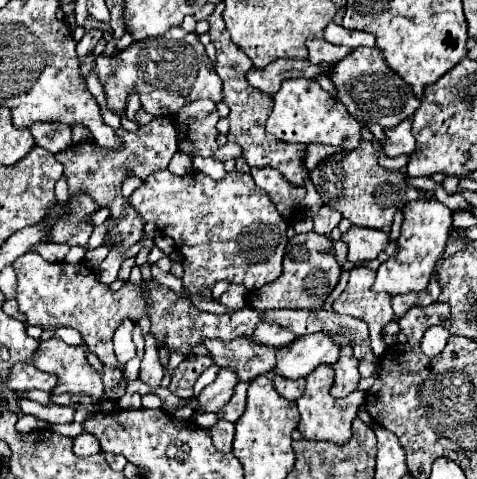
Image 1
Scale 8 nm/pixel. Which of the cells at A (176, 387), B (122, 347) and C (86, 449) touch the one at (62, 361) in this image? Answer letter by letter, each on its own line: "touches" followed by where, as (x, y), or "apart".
A: apart
B: apart
C: apart

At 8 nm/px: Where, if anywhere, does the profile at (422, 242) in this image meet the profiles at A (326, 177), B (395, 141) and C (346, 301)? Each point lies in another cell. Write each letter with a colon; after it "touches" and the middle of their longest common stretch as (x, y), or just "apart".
A: touches (409, 201)
B: apart
C: touches (379, 291)

